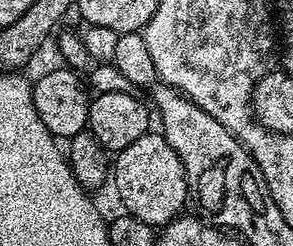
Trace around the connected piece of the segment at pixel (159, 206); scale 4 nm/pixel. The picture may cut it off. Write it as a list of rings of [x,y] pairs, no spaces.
[[[147,132],[140,140],[117,151],[112,162],[112,186],[118,189],[127,211],[144,220],[144,224],[161,228],[183,213],[188,199],[184,164],[172,150],[168,140],[158,132]]]

